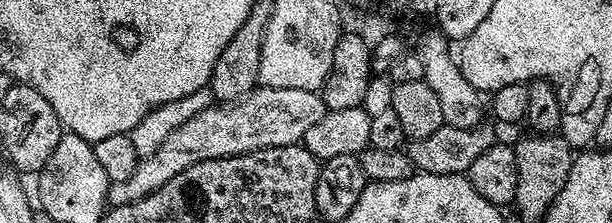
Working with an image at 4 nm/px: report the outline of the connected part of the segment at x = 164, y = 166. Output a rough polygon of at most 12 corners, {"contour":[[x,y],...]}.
{"contour":[[258,87],[199,108],[141,158],[109,204],[130,205],[201,161],[297,146],[328,105]]}

